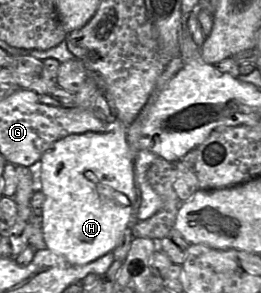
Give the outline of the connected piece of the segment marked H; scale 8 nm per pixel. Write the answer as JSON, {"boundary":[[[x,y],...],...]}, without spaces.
{"boundary":[[[120,119],[101,133],[71,134],[56,141],[40,158],[39,189],[44,195],[40,226],[46,248],[73,265],[82,265],[112,252],[123,231],[136,218],[137,188],[133,152],[127,141],[127,124]]]}

